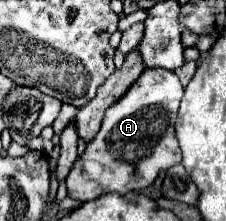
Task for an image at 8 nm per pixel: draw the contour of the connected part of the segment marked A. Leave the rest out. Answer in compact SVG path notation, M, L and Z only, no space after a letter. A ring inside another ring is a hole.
M146 68L122 100L114 102L106 110L100 132L88 142L86 152L80 156L82 160L78 160L66 180L68 196L84 204L108 192L126 194L130 190L144 190L162 170L182 162L178 140L174 140L174 120L182 94L184 88L172 70ZM90 162L100 164L100 176L94 178L94 172L84 170L84 164Z

